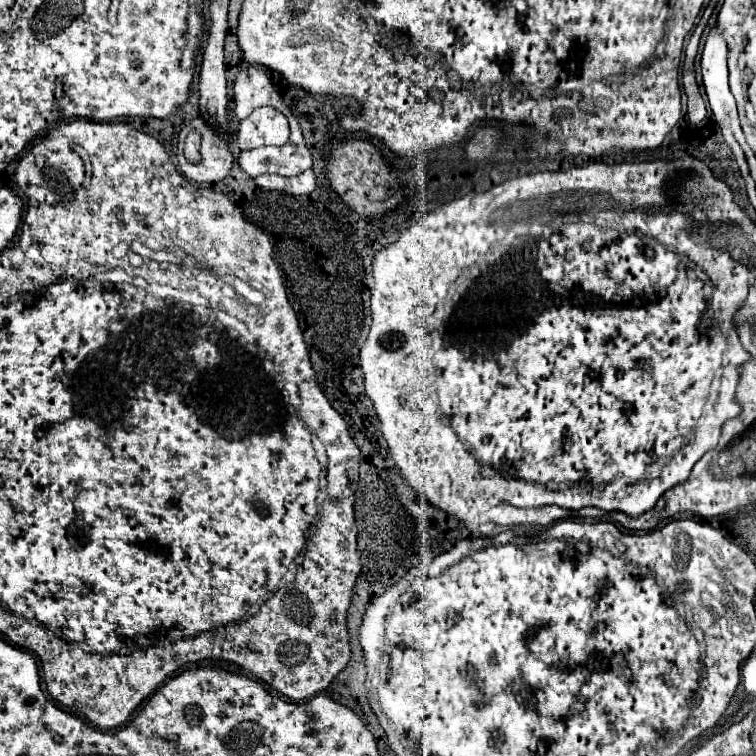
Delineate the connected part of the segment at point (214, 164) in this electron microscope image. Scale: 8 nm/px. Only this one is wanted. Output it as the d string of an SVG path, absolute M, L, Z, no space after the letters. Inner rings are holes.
M201 117L186 120L178 135L177 160L183 175L189 181L195 183L219 183L229 175L233 155L229 151L229 143L225 143L219 133L215 135L215 129L207 125ZM197 131L201 135L201 161L199 163L189 163L185 159L184 144L187 135Z

